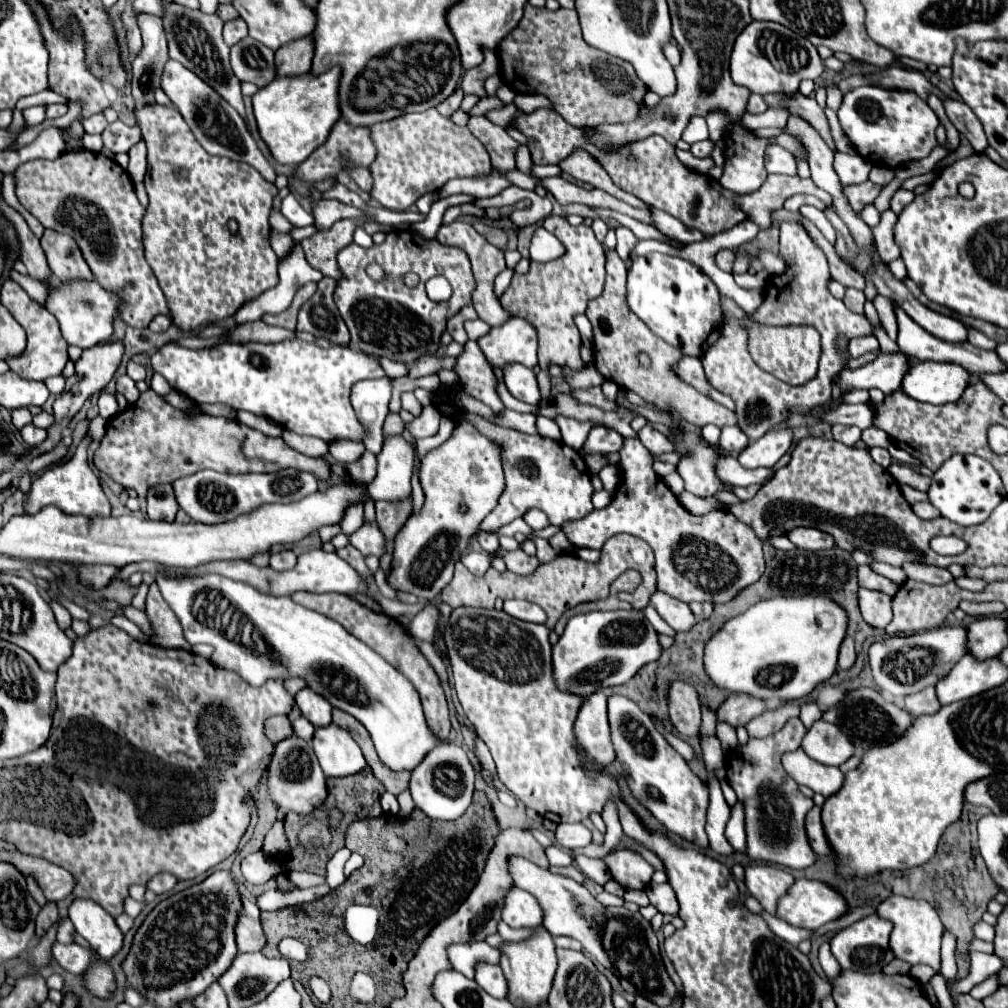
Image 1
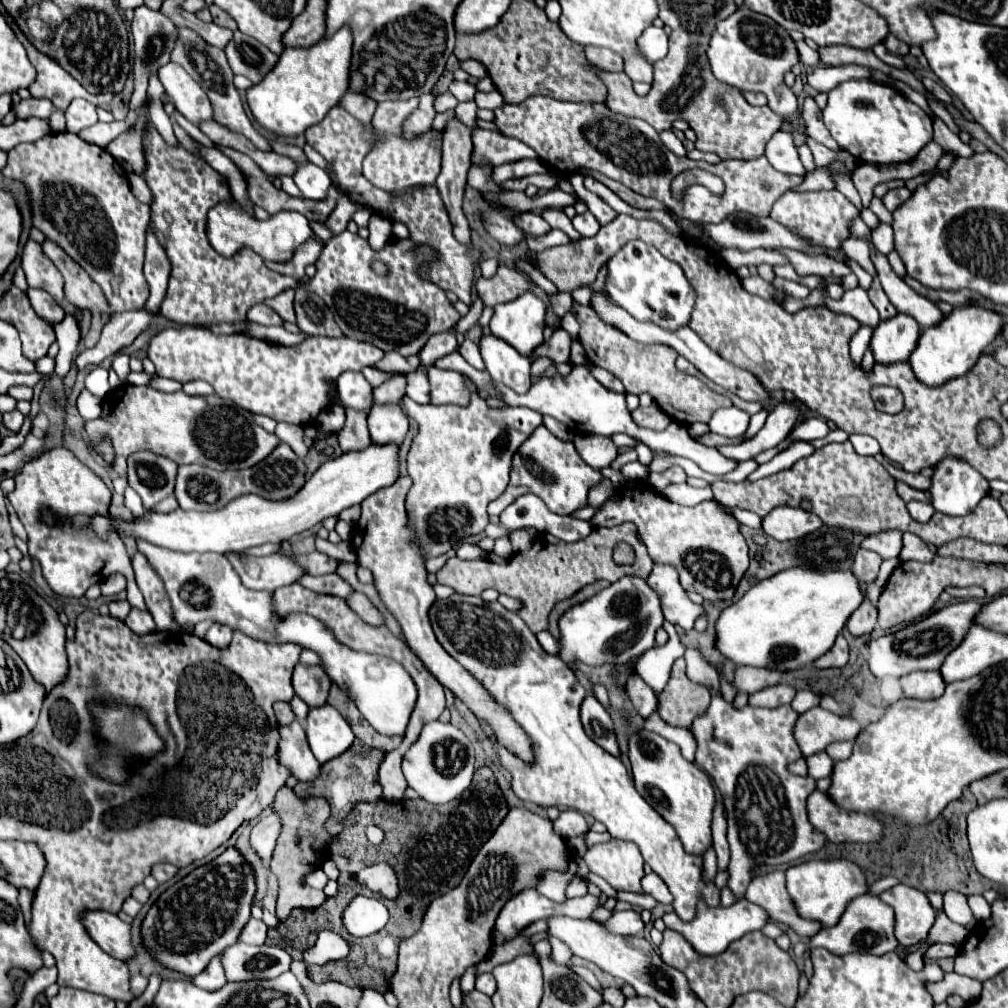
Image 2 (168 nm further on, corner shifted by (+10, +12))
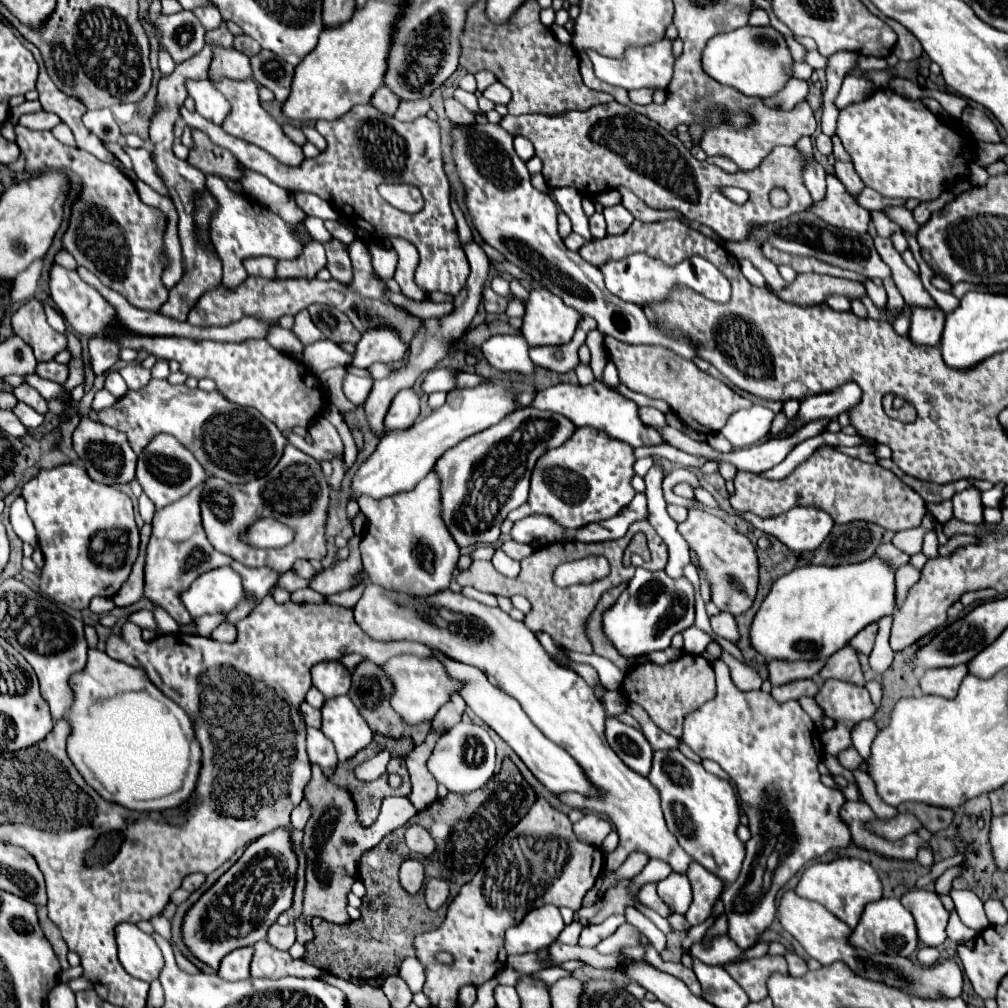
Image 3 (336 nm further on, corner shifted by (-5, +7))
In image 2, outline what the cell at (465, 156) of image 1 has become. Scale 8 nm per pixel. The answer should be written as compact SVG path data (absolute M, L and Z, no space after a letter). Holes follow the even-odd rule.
M413 97L409 101L387 101L379 103L375 109L375 115L371 119L373 129L373 147L365 155L363 161L363 175L379 189L395 193L403 191L413 185L433 185L437 179L437 171L441 171L441 135L443 129L427 129L421 135L415 135L413 139L403 137L403 123L411 115L413 109L417 109L419 99Z

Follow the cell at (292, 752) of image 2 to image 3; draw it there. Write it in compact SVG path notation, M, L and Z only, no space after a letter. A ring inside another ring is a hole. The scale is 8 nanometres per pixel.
M308 728L308 756L310 762L320 764L322 770L334 768L338 764L334 744L316 728Z

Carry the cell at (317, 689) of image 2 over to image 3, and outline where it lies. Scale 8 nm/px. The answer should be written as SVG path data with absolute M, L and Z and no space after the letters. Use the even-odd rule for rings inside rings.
M326 660L312 668L312 684L326 696L342 696L350 690L350 670L338 660Z

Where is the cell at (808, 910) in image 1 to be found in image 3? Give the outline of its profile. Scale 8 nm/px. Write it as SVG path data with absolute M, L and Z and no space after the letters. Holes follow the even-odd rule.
M838 858L828 864L812 864L810 868L806 868L796 886L796 894L800 898L816 900L842 922L846 922L850 928L856 928L858 916L862 916L864 906L882 898L882 884L870 864L856 858Z

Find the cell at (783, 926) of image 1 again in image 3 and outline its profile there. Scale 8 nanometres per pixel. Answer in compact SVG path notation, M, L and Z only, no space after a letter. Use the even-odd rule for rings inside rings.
M724 934L724 936L718 936L712 940L712 946L710 948L702 948L698 942L692 946L690 954L708 964L708 966L724 966L728 962L732 962L734 958L738 958L742 954L742 950Z

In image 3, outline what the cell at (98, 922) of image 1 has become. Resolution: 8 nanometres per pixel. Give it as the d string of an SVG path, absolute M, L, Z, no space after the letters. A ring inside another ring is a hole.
M120 924L116 928L118 958L124 970L144 982L152 982L164 968L164 958L152 936L144 934L136 924Z

